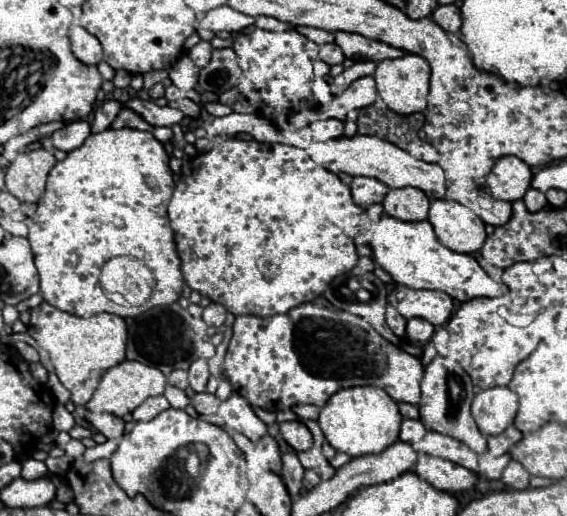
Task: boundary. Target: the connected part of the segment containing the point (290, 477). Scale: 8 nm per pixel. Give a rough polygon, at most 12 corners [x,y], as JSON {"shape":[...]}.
{"shape":[[294,451],[282,455],[280,473],[290,495],[302,491],[304,467]]}

